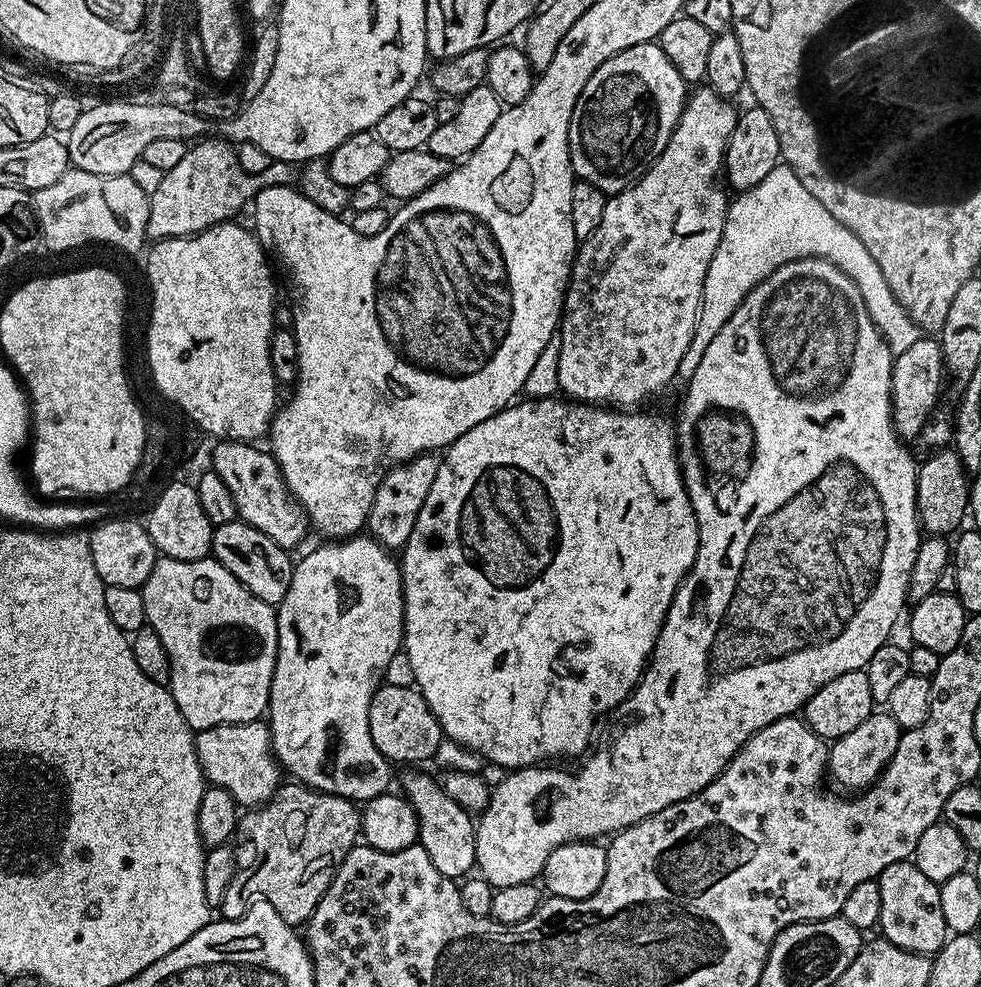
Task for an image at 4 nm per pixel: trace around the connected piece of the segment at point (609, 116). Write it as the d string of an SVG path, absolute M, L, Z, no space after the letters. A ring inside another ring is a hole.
M659 43L635 44L618 54L614 54L586 82L586 90L576 103L574 117L574 172L579 179L598 186L605 194L615 194L630 188L648 168L666 150L670 134L676 129L676 123L684 109L684 102L689 95L689 85L684 83L682 74L666 58Z

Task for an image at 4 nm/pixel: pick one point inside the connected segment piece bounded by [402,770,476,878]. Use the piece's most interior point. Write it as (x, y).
(447, 832)

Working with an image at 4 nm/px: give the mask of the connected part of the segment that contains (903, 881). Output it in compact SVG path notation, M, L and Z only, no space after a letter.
M911 859L899 860L878 877L882 890L882 914L878 932L883 939L907 952L935 954L940 951L950 933L946 918L942 918L942 894L940 885L936 884Z

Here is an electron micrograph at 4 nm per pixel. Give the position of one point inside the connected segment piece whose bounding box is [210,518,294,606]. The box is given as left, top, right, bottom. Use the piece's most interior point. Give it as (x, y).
(265, 569)

